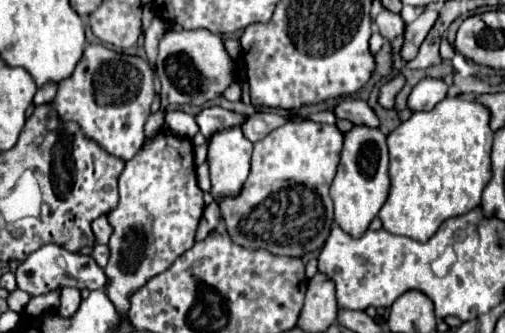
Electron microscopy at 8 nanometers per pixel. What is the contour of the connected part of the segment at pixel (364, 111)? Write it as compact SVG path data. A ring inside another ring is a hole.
M343 100L335 106L335 116L345 118L357 126L369 126L369 128L379 128L379 118L373 112L373 108L363 102L363 100Z

